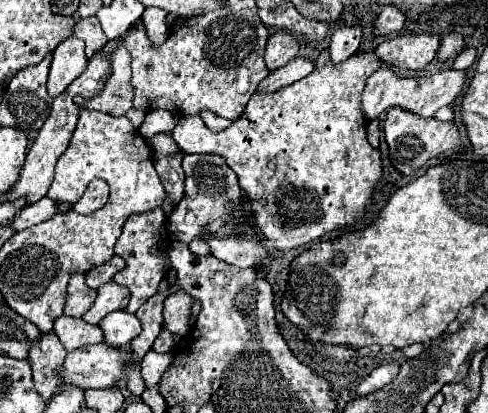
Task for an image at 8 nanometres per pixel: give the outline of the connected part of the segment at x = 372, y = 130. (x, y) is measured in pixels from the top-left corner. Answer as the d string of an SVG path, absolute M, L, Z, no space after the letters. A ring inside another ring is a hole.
M379 118L368 123L366 133L371 146L377 149L379 147L380 137Z

